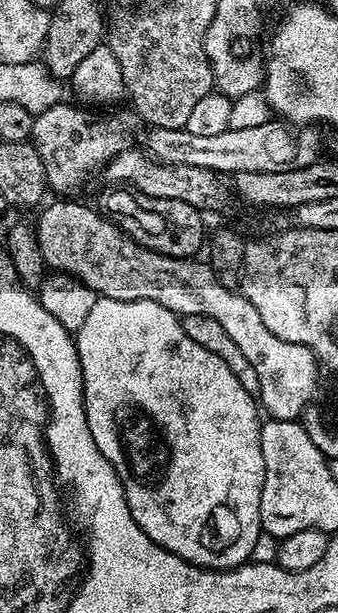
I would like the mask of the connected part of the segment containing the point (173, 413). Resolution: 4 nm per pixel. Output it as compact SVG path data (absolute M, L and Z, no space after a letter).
M99 297L84 327L80 327L76 334L76 344L82 368L82 402L86 408L88 431L92 431L96 447L100 447L100 455L112 463L124 487L134 522L151 539L160 543L160 547L172 551L172 555L180 555L180 559L188 563L199 565L201 569L237 569L247 564L252 558L252 547L256 547L256 539L263 533L260 523L260 495L264 491L264 455L260 451L262 421L258 417L260 409L255 398L244 391L244 387L240 387L240 379L228 371L228 363L224 363L220 355L212 355L212 351L204 351L204 347L192 343L192 339L184 335L179 314L151 301L121 301Z

